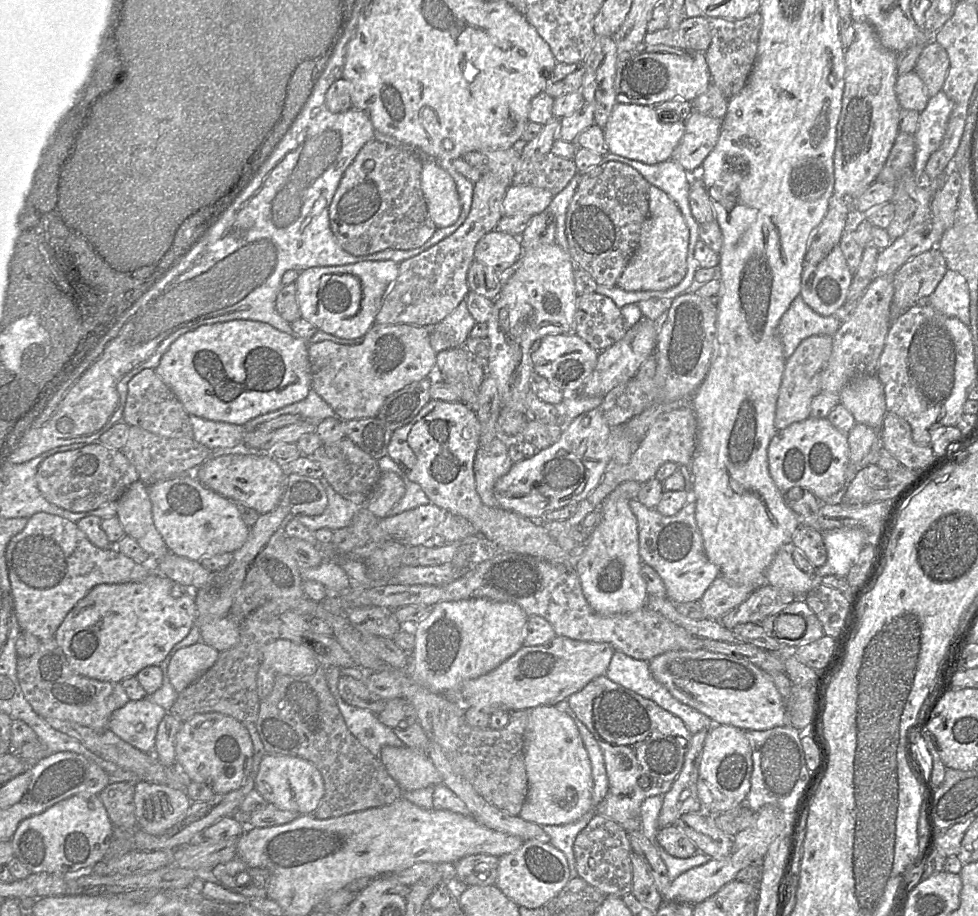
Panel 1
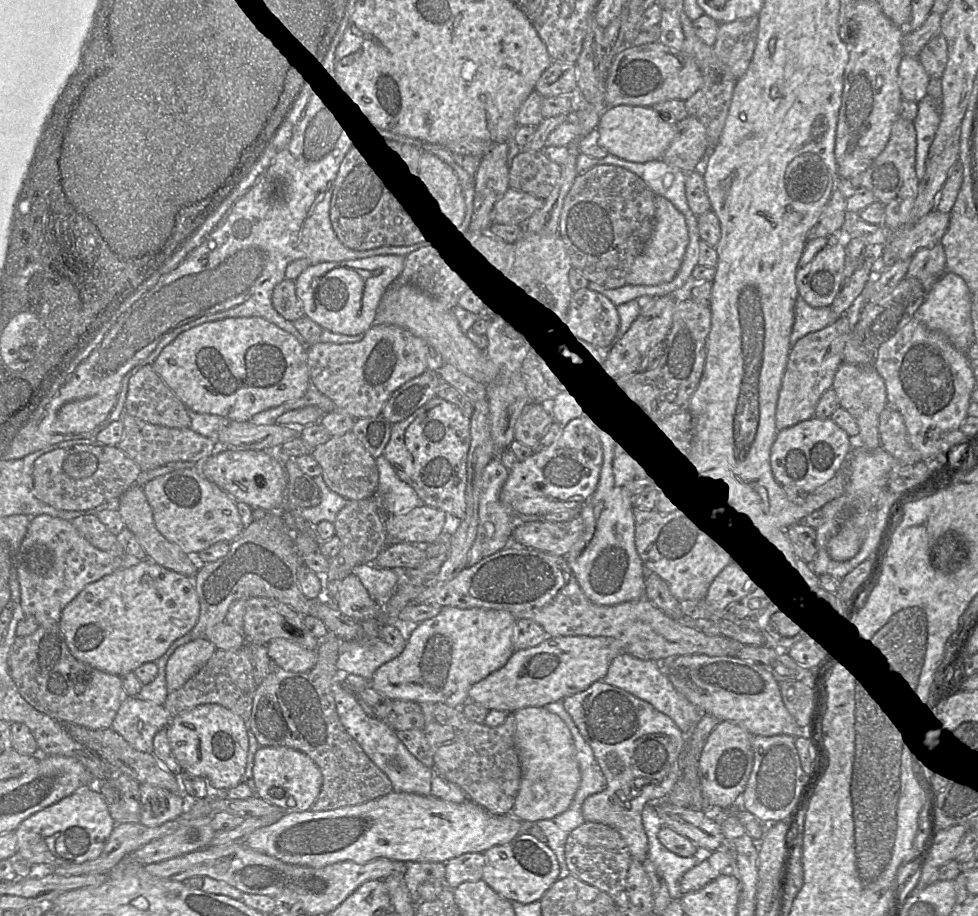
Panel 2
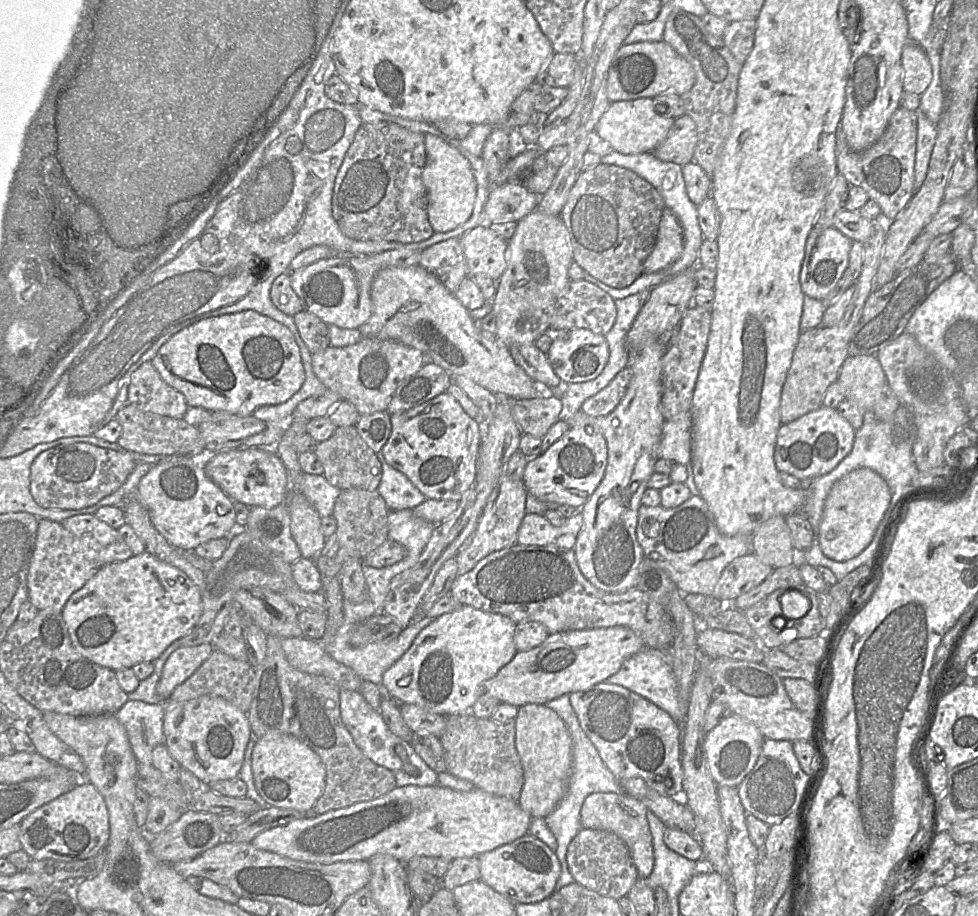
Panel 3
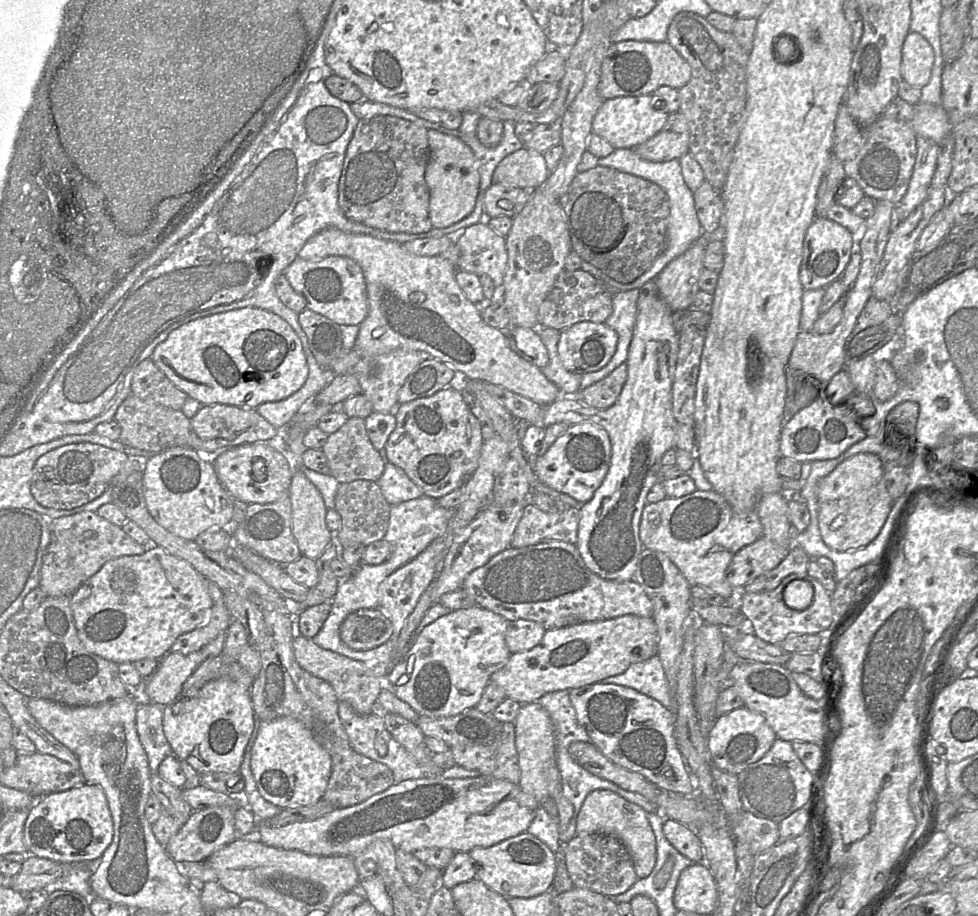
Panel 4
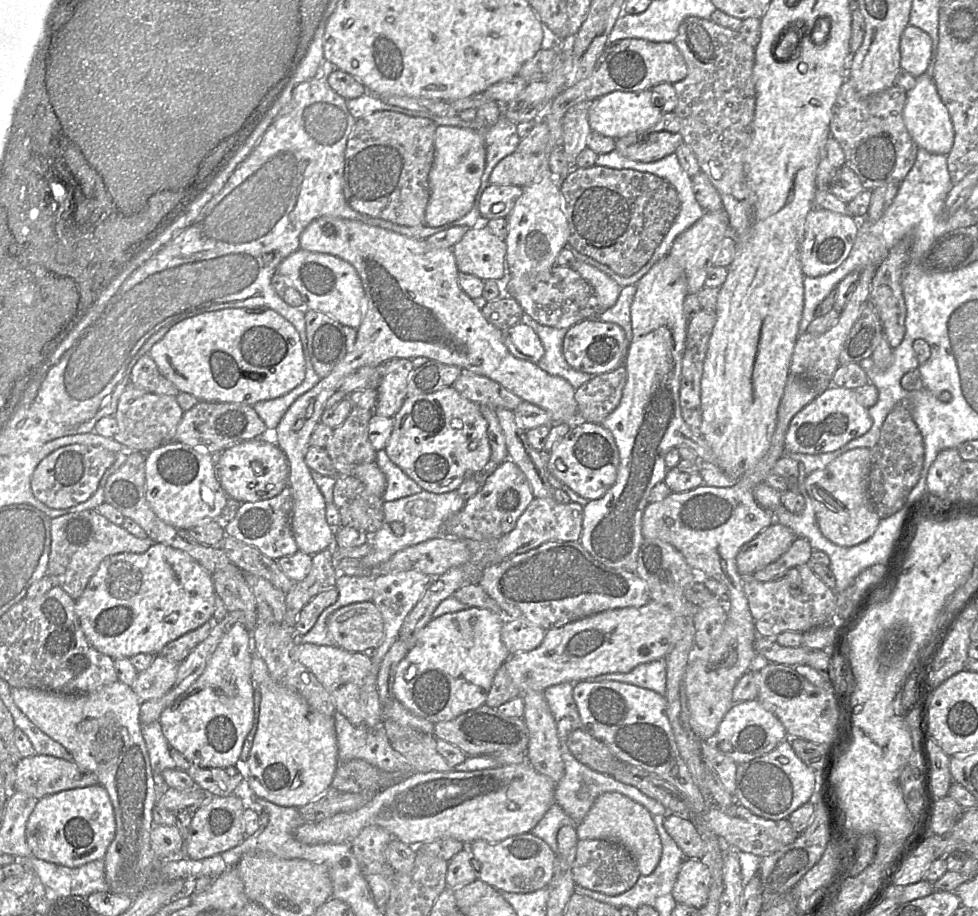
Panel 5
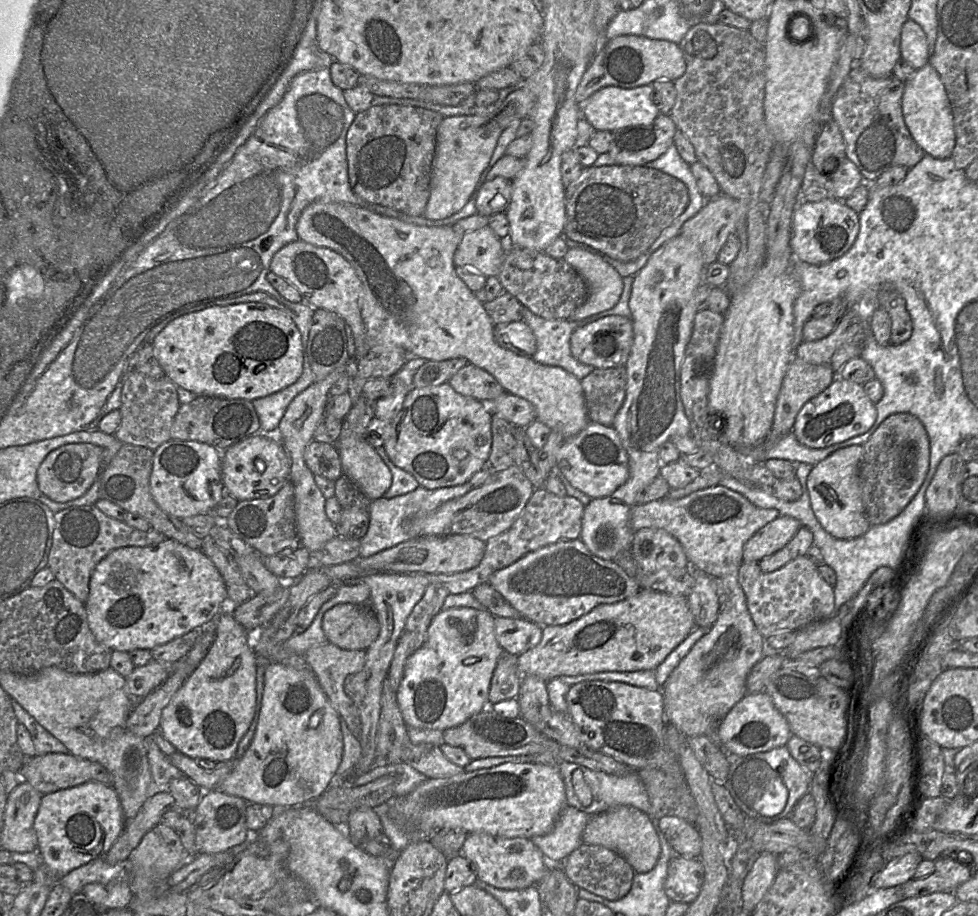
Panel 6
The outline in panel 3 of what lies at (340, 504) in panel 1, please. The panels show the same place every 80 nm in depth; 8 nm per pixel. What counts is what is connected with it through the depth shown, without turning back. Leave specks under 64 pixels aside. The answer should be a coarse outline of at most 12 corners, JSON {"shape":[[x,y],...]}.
{"shape":[[303,472],[301,492],[321,518],[332,516],[341,489]]}

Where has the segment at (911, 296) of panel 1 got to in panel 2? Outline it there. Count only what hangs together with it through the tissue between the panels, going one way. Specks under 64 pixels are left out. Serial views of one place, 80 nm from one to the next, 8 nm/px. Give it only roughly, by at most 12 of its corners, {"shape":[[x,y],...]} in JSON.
{"shape":[[943,246],[920,249],[907,277],[930,291],[946,272]]}

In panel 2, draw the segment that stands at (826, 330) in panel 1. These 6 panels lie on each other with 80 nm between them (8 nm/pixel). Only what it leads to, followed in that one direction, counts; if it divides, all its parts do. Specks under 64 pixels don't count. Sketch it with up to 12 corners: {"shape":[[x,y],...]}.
{"shape":[[796,300],[790,335],[800,338],[839,318],[831,307],[812,307]]}

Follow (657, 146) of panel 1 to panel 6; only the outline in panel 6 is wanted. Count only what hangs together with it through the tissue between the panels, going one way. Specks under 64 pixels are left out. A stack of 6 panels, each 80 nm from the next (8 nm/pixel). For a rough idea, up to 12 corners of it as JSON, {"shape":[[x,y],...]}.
{"shape":[[651,85],[604,87],[582,105],[596,131],[649,125]]}

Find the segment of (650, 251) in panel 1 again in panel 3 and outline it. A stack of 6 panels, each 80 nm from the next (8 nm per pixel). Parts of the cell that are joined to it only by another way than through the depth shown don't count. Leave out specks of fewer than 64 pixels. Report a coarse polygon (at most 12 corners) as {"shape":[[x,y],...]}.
{"shape":[[665,207],[654,249],[643,273],[668,267],[680,257],[682,226]]}

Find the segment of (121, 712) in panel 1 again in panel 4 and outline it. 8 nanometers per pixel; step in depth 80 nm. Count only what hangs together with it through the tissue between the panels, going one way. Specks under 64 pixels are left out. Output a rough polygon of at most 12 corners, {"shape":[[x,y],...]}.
{"shape":[[137,706],[137,734],[156,774],[173,755],[163,732],[163,709]]}

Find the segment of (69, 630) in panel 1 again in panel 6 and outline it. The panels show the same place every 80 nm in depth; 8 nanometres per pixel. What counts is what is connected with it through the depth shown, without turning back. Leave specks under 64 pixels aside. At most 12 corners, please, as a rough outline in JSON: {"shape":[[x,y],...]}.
{"shape":[[174,539],[94,568],[96,639],[130,652],[209,625],[224,580]]}

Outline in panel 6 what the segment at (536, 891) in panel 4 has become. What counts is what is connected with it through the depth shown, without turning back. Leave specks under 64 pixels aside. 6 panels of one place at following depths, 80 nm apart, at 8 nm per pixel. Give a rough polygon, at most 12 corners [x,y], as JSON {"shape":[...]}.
{"shape":[[469,833],[461,853],[478,879],[536,885],[550,865],[529,838]]}

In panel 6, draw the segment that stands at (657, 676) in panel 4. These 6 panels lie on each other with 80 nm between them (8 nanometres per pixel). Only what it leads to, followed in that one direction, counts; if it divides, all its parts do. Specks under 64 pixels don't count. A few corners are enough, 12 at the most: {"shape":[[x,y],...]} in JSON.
{"shape":[[655,670],[607,671],[559,678],[569,686],[585,681],[623,682],[661,691]]}

